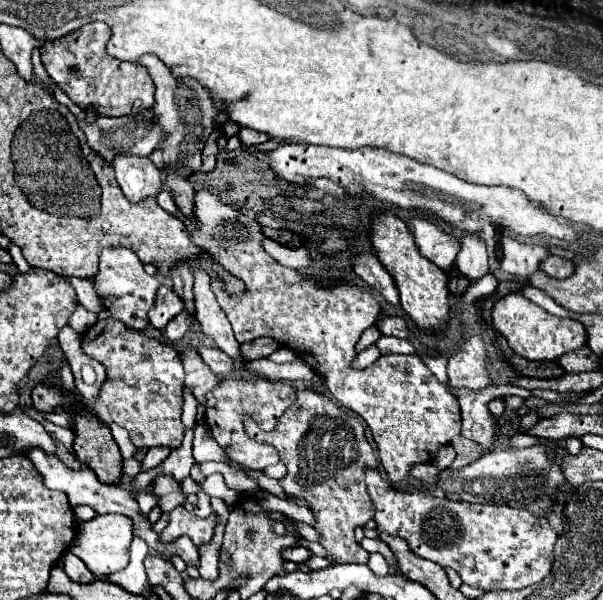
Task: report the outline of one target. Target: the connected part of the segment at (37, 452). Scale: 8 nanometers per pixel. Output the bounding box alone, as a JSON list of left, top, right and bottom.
[26,448,200,566]

